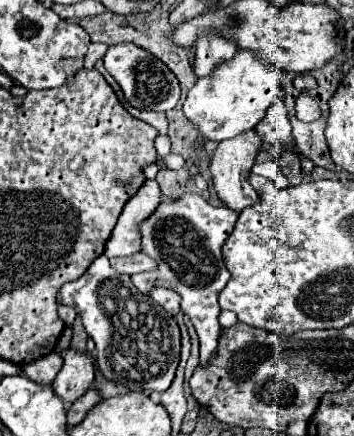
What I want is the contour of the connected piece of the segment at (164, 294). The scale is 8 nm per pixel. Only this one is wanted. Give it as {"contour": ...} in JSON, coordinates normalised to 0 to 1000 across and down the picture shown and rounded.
{"contour":[[[444,656],[438,665],[427,665],[427,683],[455,697],[483,725],[494,725],[506,716],[506,674],[477,665],[477,661],[460,661],[460,656]]]}

